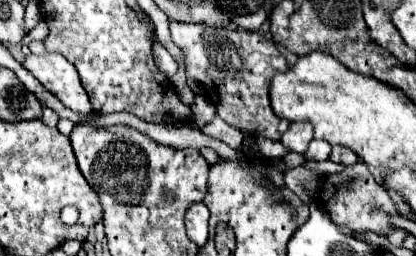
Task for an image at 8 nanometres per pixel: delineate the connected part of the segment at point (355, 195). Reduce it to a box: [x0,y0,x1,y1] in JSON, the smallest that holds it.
[320,162,400,236]

